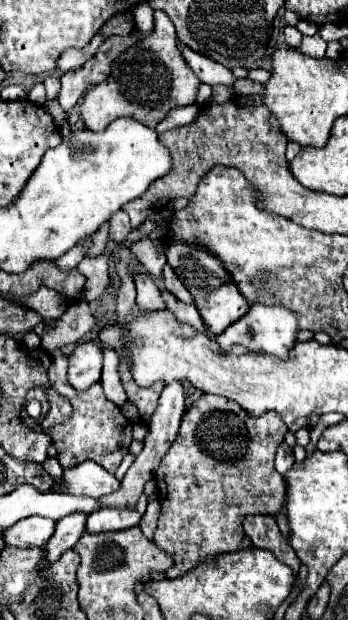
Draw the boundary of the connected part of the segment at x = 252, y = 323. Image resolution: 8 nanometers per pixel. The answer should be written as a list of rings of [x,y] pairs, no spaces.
[[[253,303],[249,313],[245,313],[239,321],[235,321],[221,335],[217,335],[217,343],[221,347],[243,345],[249,351],[263,351],[267,355],[273,355],[273,357],[285,361],[289,355],[289,349],[297,343],[297,333],[299,333],[299,319],[293,309],[287,309],[281,305]]]

